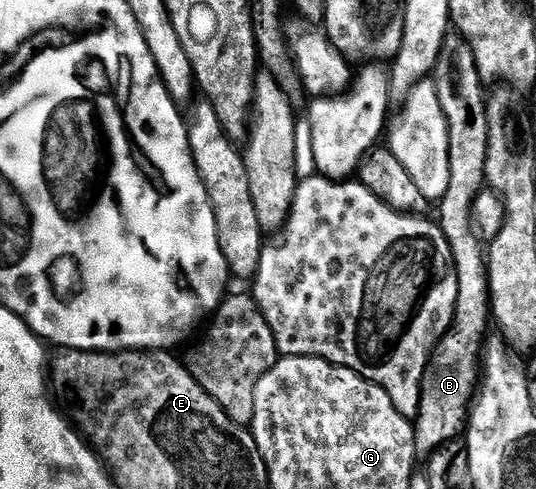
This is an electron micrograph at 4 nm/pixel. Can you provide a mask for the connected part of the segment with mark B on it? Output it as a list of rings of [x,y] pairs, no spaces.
[[[458,32],[448,33],[441,44],[439,62],[436,64],[433,81],[437,88],[437,96],[441,100],[441,112],[445,112],[447,131],[449,132],[449,188],[445,196],[438,199],[439,218],[437,225],[442,228],[443,235],[451,249],[457,272],[457,308],[455,319],[451,327],[431,354],[431,362],[427,366],[426,376],[423,378],[423,392],[421,394],[421,408],[418,418],[414,419],[415,453],[419,456],[430,456],[440,450],[448,442],[454,442],[466,431],[469,425],[471,407],[477,397],[477,387],[481,382],[481,359],[485,343],[489,337],[487,324],[492,323],[491,289],[487,283],[487,260],[484,243],[471,231],[471,208],[473,200],[485,188],[487,173],[485,172],[485,156],[489,150],[489,116],[487,115],[487,94],[485,83],[479,75],[477,60],[473,48]]]

